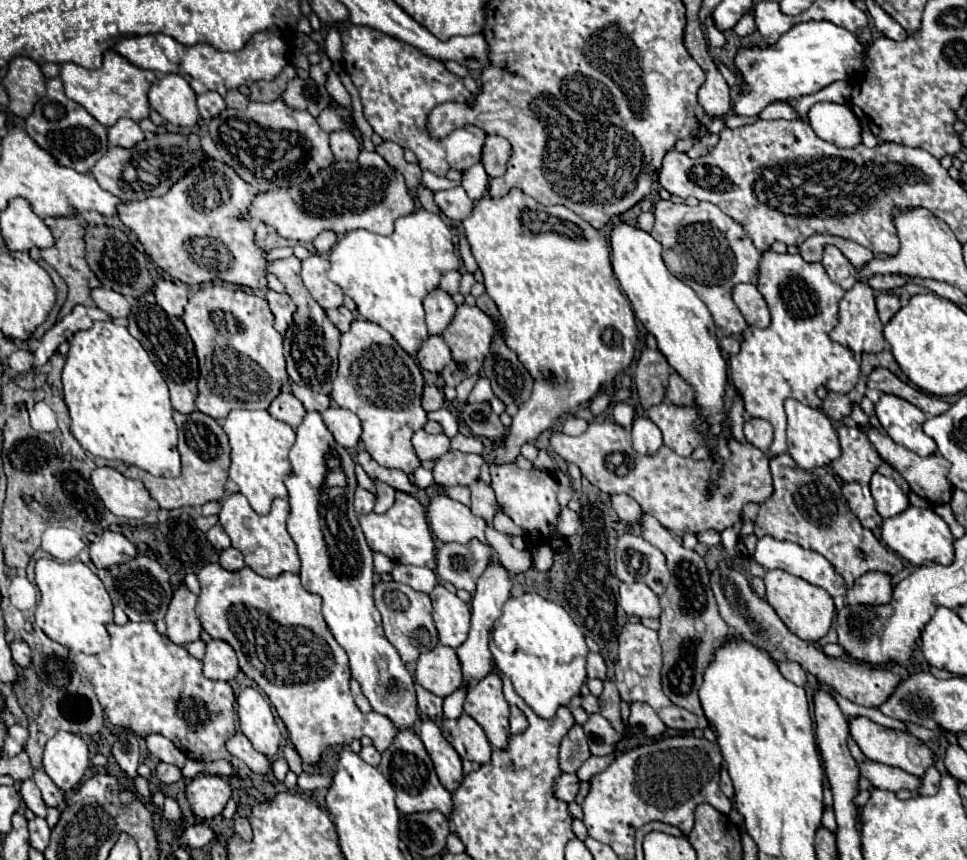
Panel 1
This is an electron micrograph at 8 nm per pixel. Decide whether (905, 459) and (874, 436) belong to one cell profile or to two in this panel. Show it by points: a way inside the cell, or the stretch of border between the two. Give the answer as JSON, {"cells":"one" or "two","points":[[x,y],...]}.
{"cells":"one","points":[[900,456]]}

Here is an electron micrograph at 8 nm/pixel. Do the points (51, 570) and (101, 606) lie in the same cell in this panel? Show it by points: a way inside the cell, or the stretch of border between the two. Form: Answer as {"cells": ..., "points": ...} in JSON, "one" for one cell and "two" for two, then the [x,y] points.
{"cells":"one","points":[[100,606]]}

